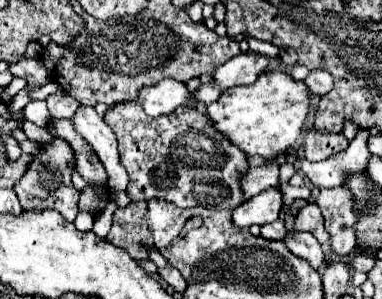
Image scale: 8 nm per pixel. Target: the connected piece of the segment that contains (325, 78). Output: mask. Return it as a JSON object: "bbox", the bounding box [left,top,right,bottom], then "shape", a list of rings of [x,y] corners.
{"bbox":[305,68,333,94],"shape":[[[315,68],[305,78],[305,84],[309,86],[311,94],[327,94],[333,88],[333,76],[325,68]]]}

